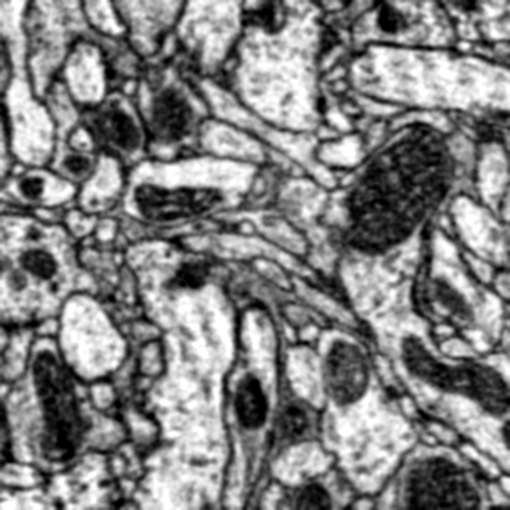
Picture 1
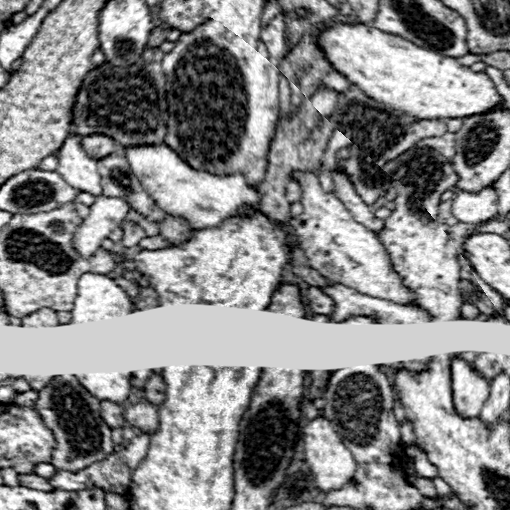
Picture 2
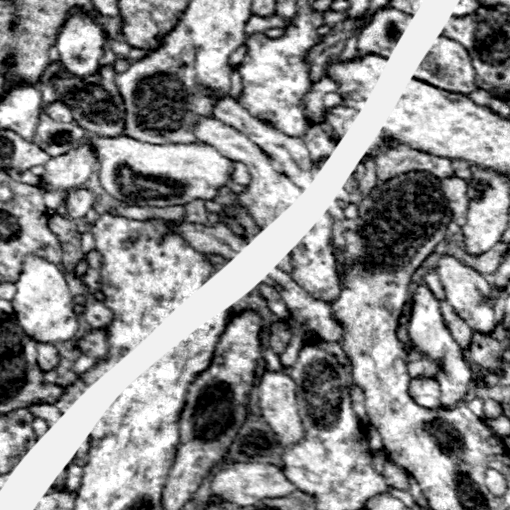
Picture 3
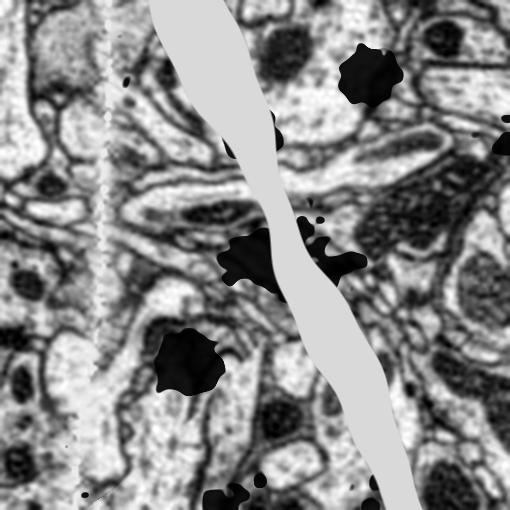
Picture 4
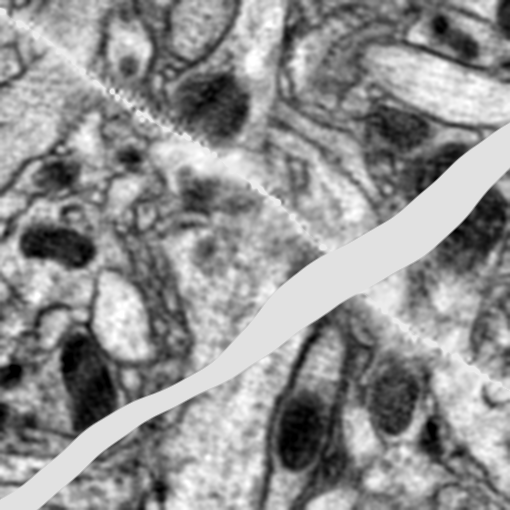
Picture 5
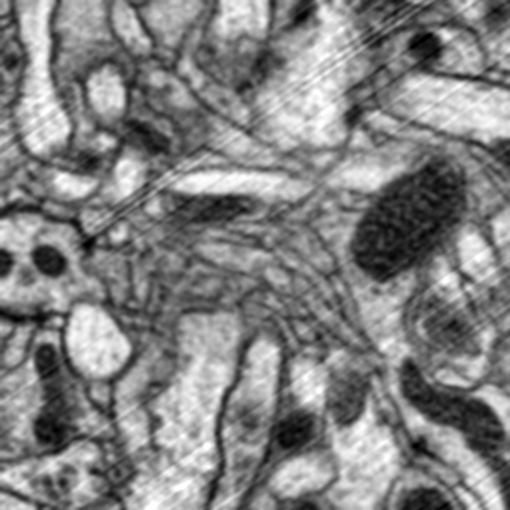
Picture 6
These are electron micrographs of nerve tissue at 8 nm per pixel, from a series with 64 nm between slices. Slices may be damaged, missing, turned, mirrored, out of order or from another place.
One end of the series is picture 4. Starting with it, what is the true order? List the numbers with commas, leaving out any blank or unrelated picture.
4, 6, 1, 3, 5, 2

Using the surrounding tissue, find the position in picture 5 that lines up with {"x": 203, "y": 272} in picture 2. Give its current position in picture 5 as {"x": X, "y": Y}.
{"x": 219, "y": 263}

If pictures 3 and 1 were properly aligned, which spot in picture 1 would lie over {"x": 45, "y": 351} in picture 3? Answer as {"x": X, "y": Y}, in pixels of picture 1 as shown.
{"x": 99, "y": 386}

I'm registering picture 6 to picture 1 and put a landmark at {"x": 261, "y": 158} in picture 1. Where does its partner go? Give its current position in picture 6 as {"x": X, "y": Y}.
{"x": 287, "y": 172}

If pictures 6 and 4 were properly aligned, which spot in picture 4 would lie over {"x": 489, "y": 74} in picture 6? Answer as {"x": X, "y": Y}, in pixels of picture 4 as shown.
{"x": 507, "y": 62}

